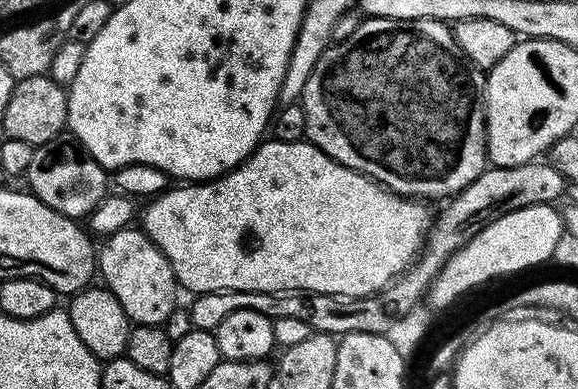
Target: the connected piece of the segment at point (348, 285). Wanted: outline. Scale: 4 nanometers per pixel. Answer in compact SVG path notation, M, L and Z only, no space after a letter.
M266 141L258 150L242 164L241 167L227 171L225 175L199 182L197 185L174 185L153 196L146 207L146 212L141 212L140 227L158 248L168 257L168 261L174 270L174 278L183 288L190 293L203 291L268 291L271 293L289 293L291 291L315 291L325 295L347 295L353 299L359 299L365 295L378 295L385 292L386 288L394 282L398 276L414 265L418 258L427 235L432 226L432 214L425 202L416 199L407 199L401 195L393 194L385 187L362 175L359 171L348 169L340 165L335 159L330 159L324 152L315 147L309 141L297 143L280 143Z

